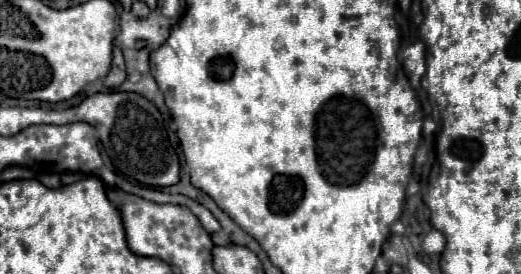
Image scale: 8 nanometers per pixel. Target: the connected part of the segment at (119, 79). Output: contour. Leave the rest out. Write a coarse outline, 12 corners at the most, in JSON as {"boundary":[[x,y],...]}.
{"boundary":[[118,46],[112,52],[112,68],[104,78],[106,88],[118,88],[126,80],[124,56]]}

